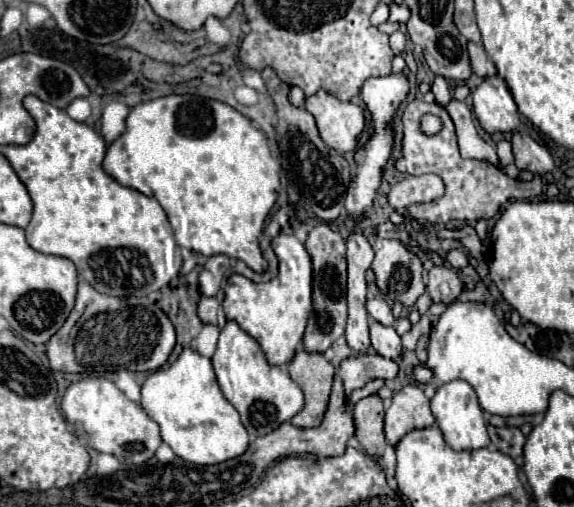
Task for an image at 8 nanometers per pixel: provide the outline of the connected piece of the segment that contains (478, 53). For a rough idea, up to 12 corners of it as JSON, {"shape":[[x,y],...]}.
{"shape":[[469,43],[471,69],[487,77],[487,55],[477,43]]}

